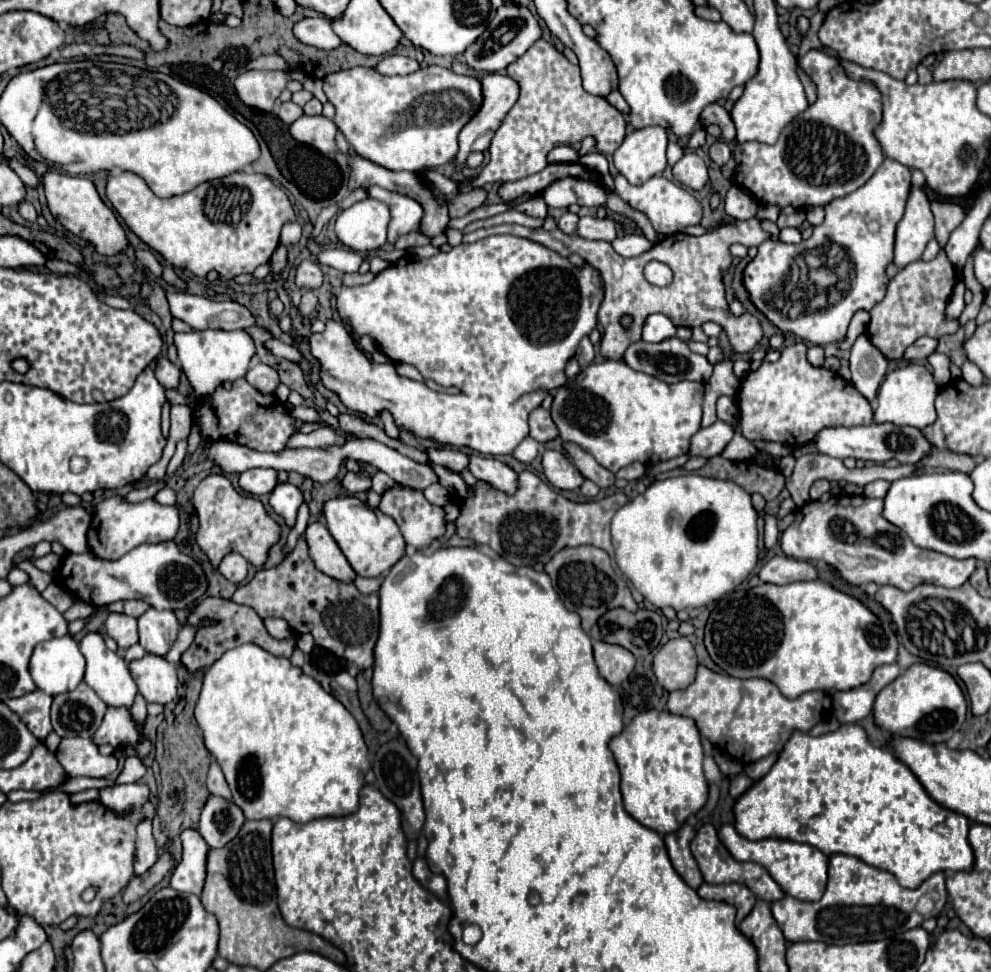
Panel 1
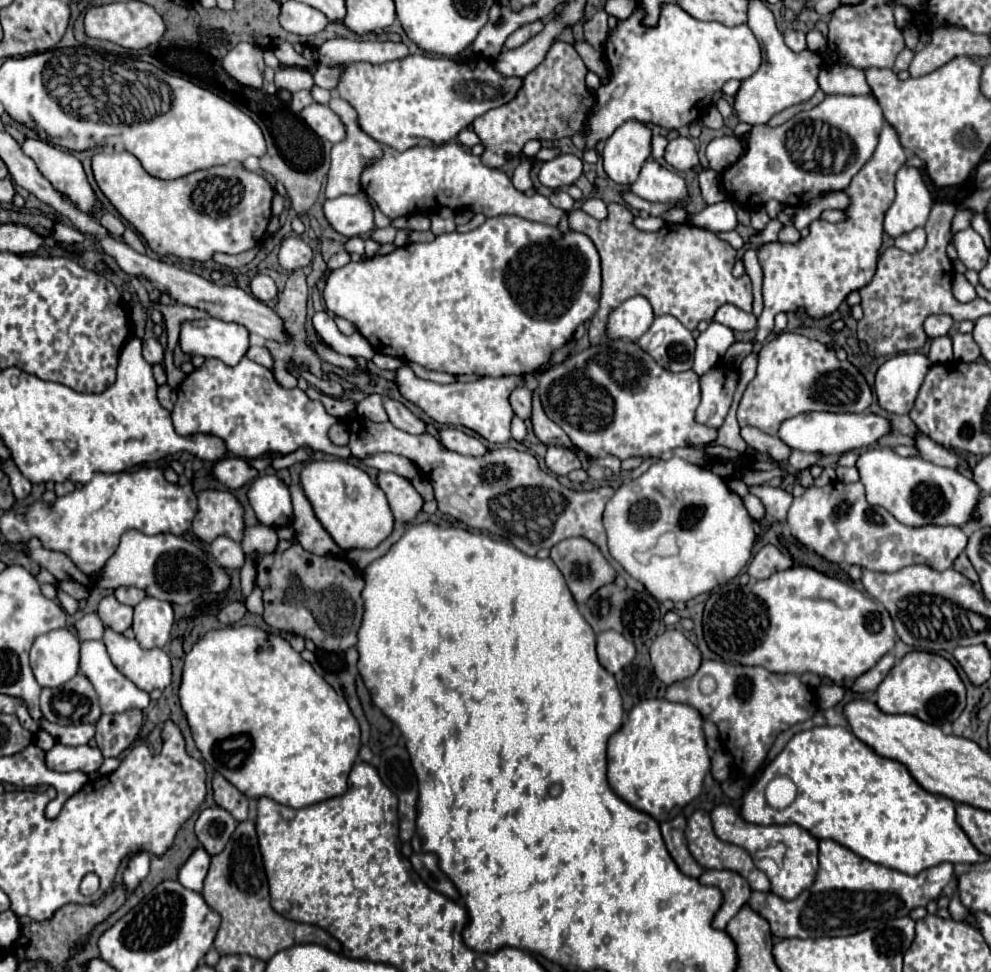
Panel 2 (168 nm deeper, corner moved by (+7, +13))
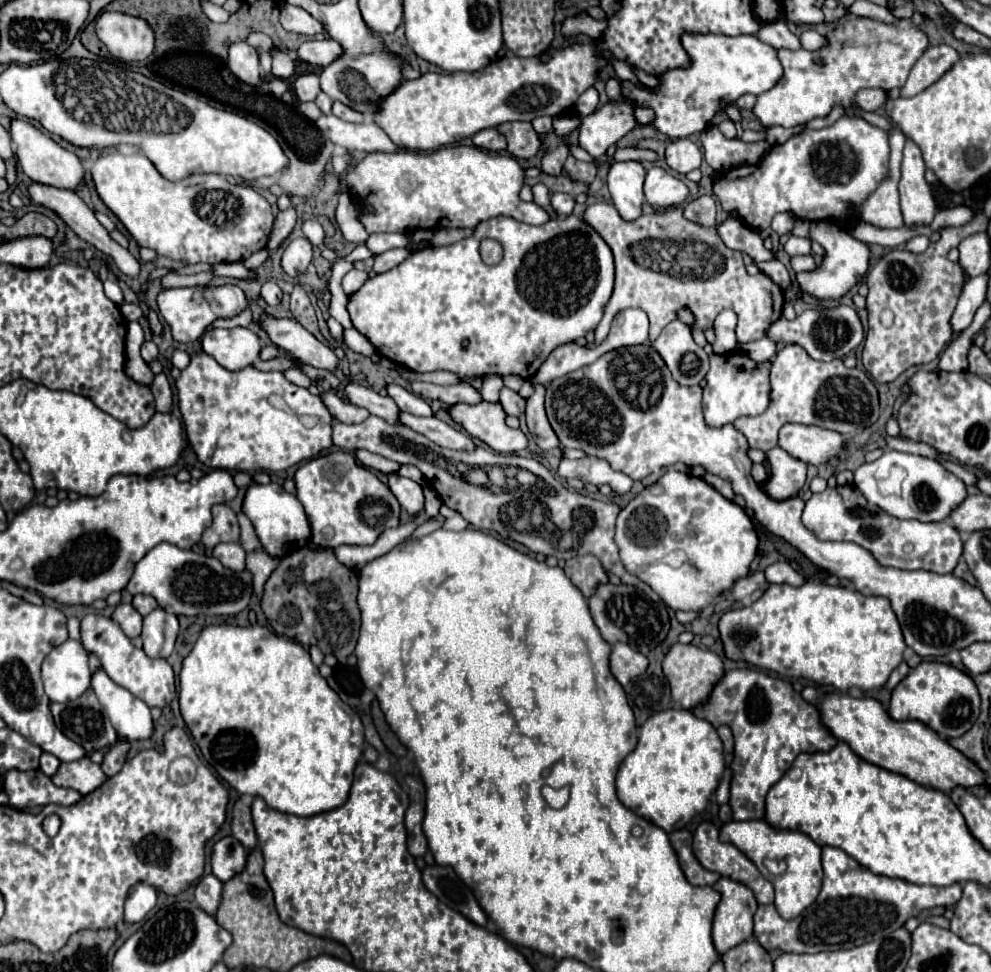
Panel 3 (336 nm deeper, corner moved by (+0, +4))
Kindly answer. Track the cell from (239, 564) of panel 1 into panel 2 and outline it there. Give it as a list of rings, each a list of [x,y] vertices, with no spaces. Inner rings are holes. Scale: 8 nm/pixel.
[[[219,536],[211,542],[211,556],[223,568],[241,568],[245,562],[245,552],[243,552],[241,544],[233,542],[227,536]]]

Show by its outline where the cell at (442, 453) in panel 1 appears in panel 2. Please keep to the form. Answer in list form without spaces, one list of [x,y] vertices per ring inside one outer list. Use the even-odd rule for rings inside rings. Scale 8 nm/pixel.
[[[383,400],[383,406],[385,406],[385,412],[389,414],[389,422],[393,426],[397,426],[399,430],[405,430],[405,432],[417,434],[417,436],[427,434],[425,422],[415,418],[401,402],[397,402],[397,400]]]

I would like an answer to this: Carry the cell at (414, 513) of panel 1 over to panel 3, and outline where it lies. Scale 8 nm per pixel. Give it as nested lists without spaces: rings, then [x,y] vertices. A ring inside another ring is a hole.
[[[392,473],[390,479],[388,479],[388,487],[390,487],[390,491],[396,495],[398,503],[400,503],[410,515],[418,513],[418,511],[424,507],[422,487],[420,487],[416,481]]]

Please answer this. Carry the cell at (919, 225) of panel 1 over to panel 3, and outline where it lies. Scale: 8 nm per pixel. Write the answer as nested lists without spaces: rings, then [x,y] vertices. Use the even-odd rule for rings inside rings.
[[[906,139],[904,159],[902,159],[902,175],[898,181],[900,191],[900,207],[904,215],[904,223],[930,223],[936,215],[936,201],[932,197],[930,185],[924,179],[924,159],[918,145]]]

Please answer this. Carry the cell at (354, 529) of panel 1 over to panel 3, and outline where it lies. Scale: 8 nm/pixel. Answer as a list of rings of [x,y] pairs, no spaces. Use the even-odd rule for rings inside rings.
[[[334,451],[314,457],[298,467],[294,483],[312,527],[312,543],[320,547],[372,545],[384,529],[400,523],[400,505],[390,487],[374,471],[360,467],[354,453]]]

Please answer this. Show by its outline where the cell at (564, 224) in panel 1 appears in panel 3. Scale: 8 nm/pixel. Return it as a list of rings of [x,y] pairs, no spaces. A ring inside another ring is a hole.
[[[554,193],[552,197],[552,207],[558,215],[570,215],[574,209],[574,197],[568,193]]]

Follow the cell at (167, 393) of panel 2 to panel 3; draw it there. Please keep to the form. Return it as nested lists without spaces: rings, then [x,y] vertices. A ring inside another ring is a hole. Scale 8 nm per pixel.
[[[164,373],[154,375],[152,393],[156,411],[170,413],[172,411],[172,389],[170,389],[170,383],[168,383],[168,379],[166,379]]]

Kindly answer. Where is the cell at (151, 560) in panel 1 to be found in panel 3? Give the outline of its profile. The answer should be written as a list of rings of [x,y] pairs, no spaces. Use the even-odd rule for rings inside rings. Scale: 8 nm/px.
[[[160,543],[136,565],[136,571],[126,587],[132,595],[144,593],[152,595],[158,605],[172,615],[236,615],[248,607],[252,589],[252,573],[232,571],[224,567],[218,559],[208,555],[198,555],[194,551],[180,549],[172,543]]]

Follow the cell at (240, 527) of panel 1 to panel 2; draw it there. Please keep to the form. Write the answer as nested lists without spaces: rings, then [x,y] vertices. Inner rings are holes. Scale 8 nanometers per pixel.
[[[207,488],[197,494],[197,514],[193,518],[193,534],[203,542],[213,542],[217,536],[229,536],[235,542],[243,540],[245,510],[229,490]]]

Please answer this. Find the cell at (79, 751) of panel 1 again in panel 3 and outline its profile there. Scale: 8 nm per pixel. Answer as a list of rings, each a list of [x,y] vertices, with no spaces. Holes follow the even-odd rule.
[[[82,757],[72,763],[62,763],[60,771],[52,777],[52,783],[56,783],[58,787],[70,787],[80,795],[92,793],[104,781],[106,775],[102,773],[100,765],[90,761],[90,757]]]

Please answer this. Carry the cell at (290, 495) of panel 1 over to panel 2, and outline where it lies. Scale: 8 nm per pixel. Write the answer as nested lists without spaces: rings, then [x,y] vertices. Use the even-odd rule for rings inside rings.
[[[265,474],[255,478],[251,482],[247,496],[261,524],[271,528],[291,524],[293,506],[291,506],[289,486],[275,474]]]

